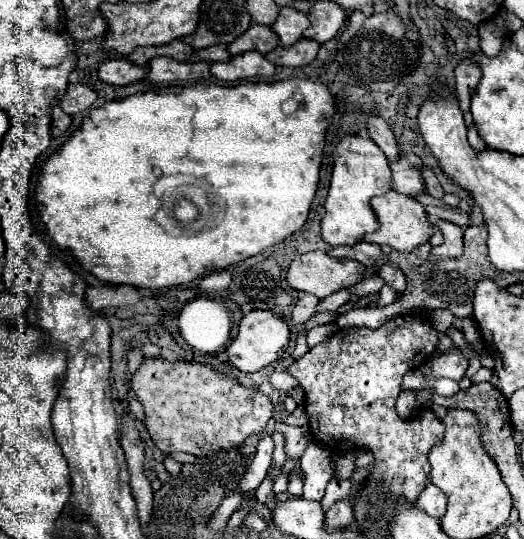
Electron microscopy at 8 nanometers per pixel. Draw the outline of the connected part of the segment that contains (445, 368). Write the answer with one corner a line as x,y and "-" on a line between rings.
451,348
449,352
445,354
439,354
437,358
431,360
431,370
433,370
433,376
427,378
427,382
433,386
433,382
439,378
439,376
447,376
447,378
453,378
455,382
459,382
463,376
465,376
465,370
469,368
469,360
465,358
465,354
461,352
461,348

